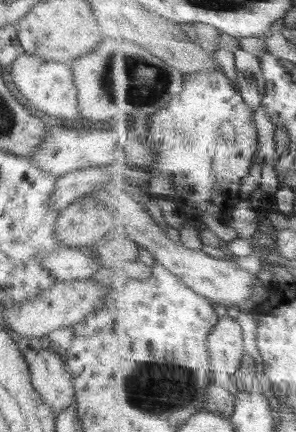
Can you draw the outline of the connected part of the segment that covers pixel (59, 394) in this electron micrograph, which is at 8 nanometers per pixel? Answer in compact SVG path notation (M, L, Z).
M35 346L37 356L28 364L31 383L54 412L75 406L75 395L71 374L59 354Z

